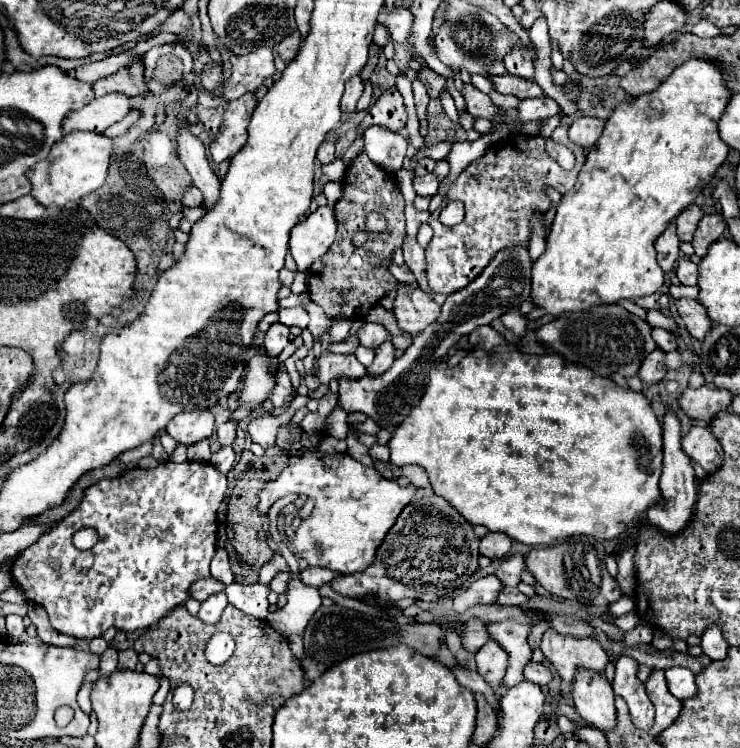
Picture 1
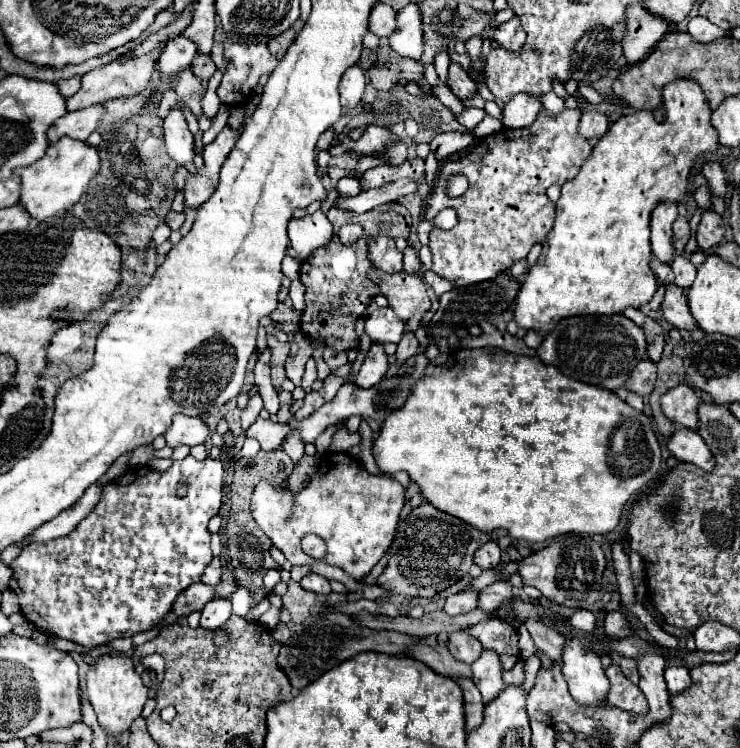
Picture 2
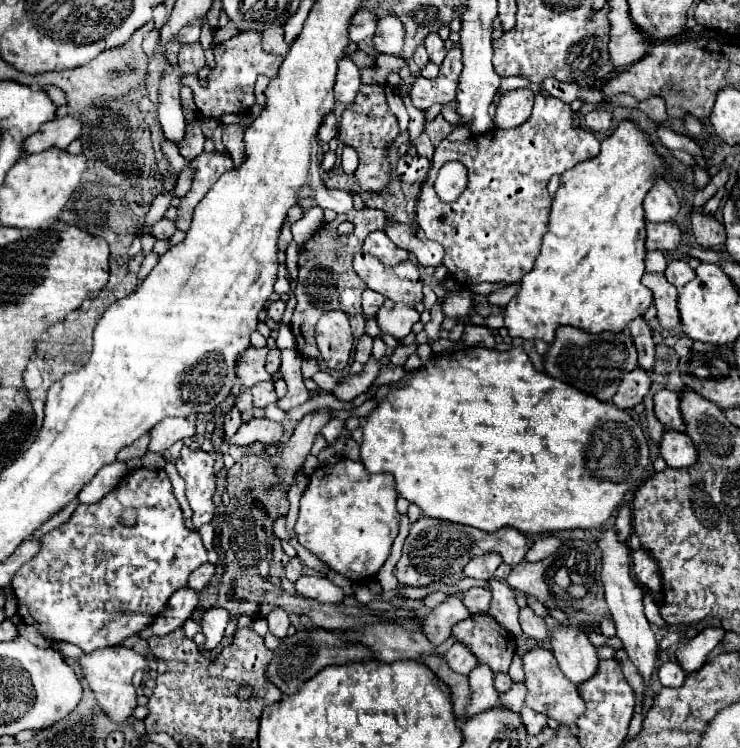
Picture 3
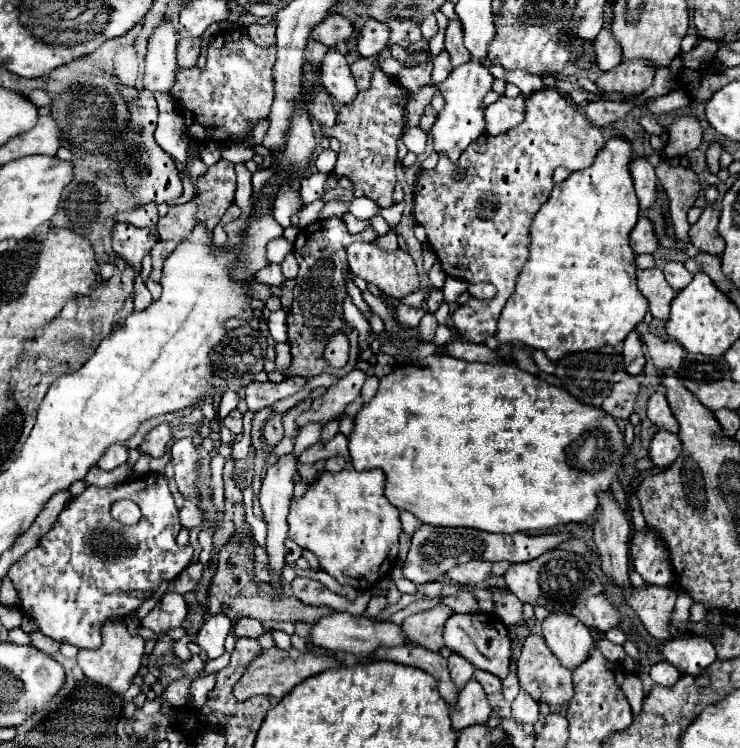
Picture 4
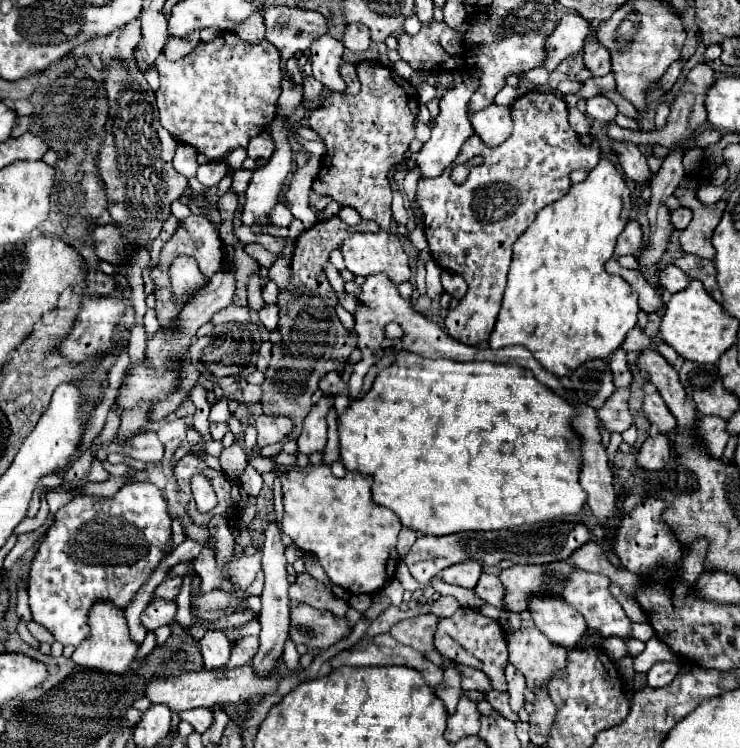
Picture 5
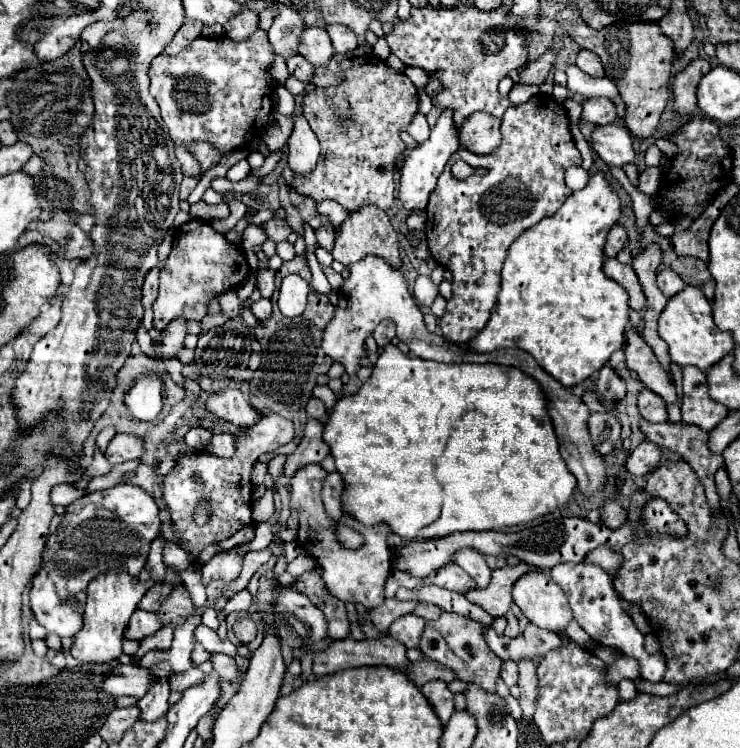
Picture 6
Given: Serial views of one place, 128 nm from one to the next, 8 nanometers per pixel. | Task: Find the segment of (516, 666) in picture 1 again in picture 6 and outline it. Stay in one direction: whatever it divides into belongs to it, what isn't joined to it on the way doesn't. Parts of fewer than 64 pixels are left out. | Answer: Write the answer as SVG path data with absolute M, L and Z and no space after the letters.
M444 612L444 616L440 616L438 620L426 622L424 632L420 636L418 650L422 652L424 658L450 668L458 680L474 682L486 690L494 690L496 680L500 678L502 660L488 648L482 632L484 632L484 626L480 622L454 612Z

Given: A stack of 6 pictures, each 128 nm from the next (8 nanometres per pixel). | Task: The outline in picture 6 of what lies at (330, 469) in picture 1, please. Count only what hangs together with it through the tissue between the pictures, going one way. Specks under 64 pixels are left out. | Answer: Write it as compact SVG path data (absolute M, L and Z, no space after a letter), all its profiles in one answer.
M308 464L304 468L300 468L296 472L294 478L290 478L292 484L292 494L290 494L290 506L298 512L298 520L300 520L300 528L298 528L298 542L304 548L304 552L308 552L322 568L322 580L328 586L328 590L344 600L344 602L356 602L362 604L364 608L376 608L384 602L384 586L386 586L386 578L392 572L392 552L386 544L388 534L392 532L386 524L378 524L378 526L364 526L356 520L352 520L352 516L342 516L340 522L348 524L350 528L358 530L364 538L366 544L360 550L348 550L344 548L338 538L336 538L336 526L338 522L332 520L326 512L324 512L324 504L320 500L320 490L322 490L322 482L324 482L326 472L322 470L322 466L318 464Z

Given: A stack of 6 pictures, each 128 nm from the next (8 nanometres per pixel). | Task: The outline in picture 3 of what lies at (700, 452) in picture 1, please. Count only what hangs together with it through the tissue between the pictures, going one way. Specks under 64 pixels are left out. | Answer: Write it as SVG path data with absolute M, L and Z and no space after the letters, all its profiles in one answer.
M666 430L660 440L660 456L666 460L670 468L684 468L696 462L696 448L684 432Z

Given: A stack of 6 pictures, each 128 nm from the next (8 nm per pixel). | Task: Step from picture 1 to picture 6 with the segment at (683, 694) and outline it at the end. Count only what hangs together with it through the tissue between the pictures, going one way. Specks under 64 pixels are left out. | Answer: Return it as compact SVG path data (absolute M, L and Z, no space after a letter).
M558 564L550 570L550 576L554 582L564 590L568 596L568 604L572 608L574 620L586 630L586 634L596 640L602 646L614 648L616 652L636 658L640 664L640 678L648 682L660 682L666 672L666 660L662 652L648 654L644 648L644 635L638 632L632 618L626 614L626 610L620 606L620 600L612 588L612 578L606 570L594 564Z

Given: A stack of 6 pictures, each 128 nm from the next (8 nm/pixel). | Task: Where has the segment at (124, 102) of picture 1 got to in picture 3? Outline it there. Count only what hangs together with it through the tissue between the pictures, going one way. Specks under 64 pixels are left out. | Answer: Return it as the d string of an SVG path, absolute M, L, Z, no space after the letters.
M66 116L66 118L54 118L48 124L42 124L40 132L28 136L28 140L24 140L24 152L26 154L36 154L42 150L48 150L50 146L56 148L66 148L72 140L76 140L82 132L82 122L74 116Z

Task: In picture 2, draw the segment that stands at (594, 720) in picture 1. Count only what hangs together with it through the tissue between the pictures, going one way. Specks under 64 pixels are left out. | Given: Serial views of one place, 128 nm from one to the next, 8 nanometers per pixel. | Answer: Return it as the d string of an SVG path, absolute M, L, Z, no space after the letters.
M580 640L566 642L562 652L562 674L576 702L588 706L604 704L610 682L604 674L598 654L588 648L588 644L580 644Z

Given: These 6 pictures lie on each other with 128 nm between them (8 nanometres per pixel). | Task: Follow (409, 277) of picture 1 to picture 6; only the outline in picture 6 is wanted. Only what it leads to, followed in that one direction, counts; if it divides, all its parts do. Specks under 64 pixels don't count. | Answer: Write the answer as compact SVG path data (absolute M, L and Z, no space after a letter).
M346 58L340 62L344 80L332 88L308 88L302 100L302 116L308 120L310 128L320 140L320 158L316 168L302 176L294 174L292 188L304 196L322 200L336 200L346 210L354 212L364 204L374 204L382 210L388 210L394 202L394 168L398 156L406 150L406 144L400 140L400 130L406 130L412 116L418 112L418 94L412 80L392 70L386 62L372 58Z

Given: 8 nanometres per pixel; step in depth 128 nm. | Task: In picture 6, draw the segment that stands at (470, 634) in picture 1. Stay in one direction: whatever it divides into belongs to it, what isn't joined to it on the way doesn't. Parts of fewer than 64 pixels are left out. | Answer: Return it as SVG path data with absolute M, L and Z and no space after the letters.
M432 680L432 682L424 684L420 690L422 690L424 698L428 698L428 702L434 708L436 716L442 720L440 724L446 726L452 712L454 712L454 694L446 688L446 682Z

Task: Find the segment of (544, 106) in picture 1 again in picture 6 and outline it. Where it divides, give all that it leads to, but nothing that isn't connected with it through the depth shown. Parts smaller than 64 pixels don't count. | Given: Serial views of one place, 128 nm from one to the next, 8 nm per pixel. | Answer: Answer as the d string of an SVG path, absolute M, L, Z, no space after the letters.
M474 112L460 126L460 146L470 152L488 154L500 144L500 140L500 120L486 112Z

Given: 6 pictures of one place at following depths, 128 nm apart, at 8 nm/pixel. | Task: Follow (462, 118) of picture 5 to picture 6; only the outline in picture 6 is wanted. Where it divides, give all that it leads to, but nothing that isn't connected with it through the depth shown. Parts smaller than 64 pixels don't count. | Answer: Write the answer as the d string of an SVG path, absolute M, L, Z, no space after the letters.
M446 110L436 126L432 128L430 132L430 138L424 142L424 144L418 144L404 160L404 166L400 170L400 188L398 188L398 198L404 206L404 210L408 214L414 214L414 212L426 212L426 206L428 206L428 198L430 198L430 192L436 188L436 180L438 176L442 174L448 158L460 148L458 144L458 130L452 122L452 112Z

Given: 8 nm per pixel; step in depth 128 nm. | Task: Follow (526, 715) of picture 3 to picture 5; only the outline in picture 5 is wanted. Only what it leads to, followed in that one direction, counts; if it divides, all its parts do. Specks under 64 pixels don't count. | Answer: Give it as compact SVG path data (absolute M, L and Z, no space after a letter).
M512 664L506 666L506 682L508 682L508 694L510 694L510 706L514 712L520 712L524 708L524 688L526 680L516 672Z

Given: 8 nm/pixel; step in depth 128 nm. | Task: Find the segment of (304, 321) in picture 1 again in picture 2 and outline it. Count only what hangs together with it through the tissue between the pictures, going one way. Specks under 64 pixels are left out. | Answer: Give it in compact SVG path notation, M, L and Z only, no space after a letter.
M282 302L276 306L276 312L272 312L274 322L298 322L298 318L300 318L300 312L296 312L294 308L288 308Z

